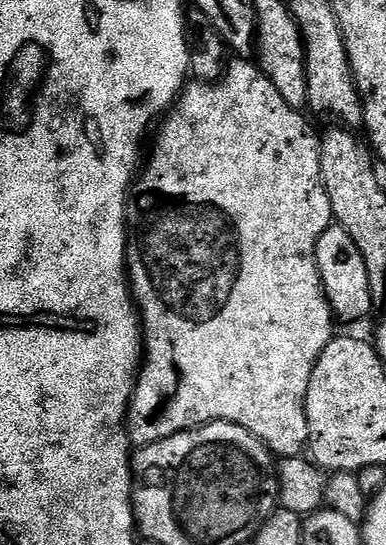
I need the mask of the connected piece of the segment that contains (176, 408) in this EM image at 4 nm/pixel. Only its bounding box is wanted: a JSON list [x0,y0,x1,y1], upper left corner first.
[127,59,337,458]

